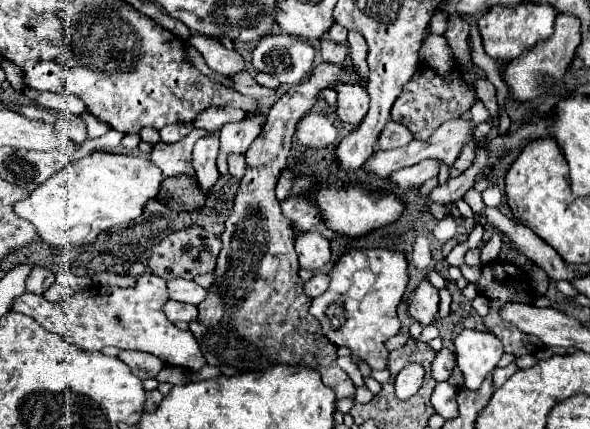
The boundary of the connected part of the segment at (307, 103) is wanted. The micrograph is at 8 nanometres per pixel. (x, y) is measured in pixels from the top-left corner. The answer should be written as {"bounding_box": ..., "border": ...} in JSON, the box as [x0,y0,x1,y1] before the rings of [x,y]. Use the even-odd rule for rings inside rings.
{"bounding_box":[190,62,358,400],"border":[[[326,62],[316,66],[310,80],[290,88],[274,102],[260,136],[246,152],[248,170],[240,180],[234,210],[224,222],[220,236],[222,250],[214,270],[216,280],[200,304],[200,318],[190,322],[190,332],[196,336],[206,362],[220,368],[226,376],[260,372],[280,364],[304,366],[320,372],[322,382],[334,390],[336,400],[354,400],[356,396],[354,382],[336,364],[336,346],[326,340],[318,322],[308,312],[312,300],[304,294],[304,282],[298,278],[298,258],[294,252],[296,234],[292,222],[282,216],[274,188],[280,170],[290,160],[296,124],[314,106],[318,94],[334,82],[358,80],[358,74],[340,70],[340,66]]]}

